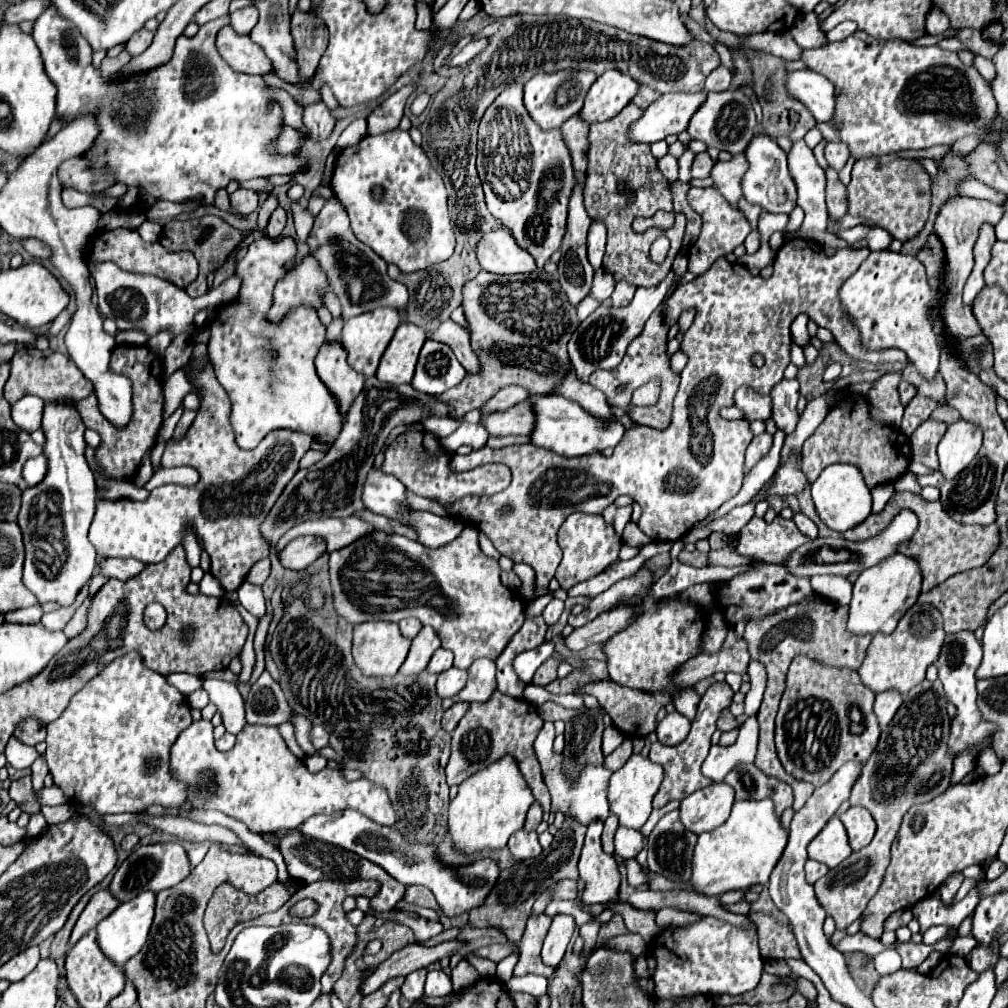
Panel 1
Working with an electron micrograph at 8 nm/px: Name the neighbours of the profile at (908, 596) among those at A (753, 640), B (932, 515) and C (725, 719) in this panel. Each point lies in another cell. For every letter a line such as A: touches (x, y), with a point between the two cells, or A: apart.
A: touches (851, 633)
B: touches (917, 564)
C: apart

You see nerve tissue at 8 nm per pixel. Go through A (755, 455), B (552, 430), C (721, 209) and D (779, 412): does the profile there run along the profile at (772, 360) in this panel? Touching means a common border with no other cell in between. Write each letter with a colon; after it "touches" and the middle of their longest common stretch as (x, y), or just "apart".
A: touches (744, 455)
B: touches (560, 454)
C: touches (711, 265)
D: touches (773, 385)

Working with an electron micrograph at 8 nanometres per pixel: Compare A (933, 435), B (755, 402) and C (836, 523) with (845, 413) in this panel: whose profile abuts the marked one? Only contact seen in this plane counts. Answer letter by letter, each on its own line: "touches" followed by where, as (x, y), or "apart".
A: touches (909, 449)
B: apart
C: touches (846, 463)

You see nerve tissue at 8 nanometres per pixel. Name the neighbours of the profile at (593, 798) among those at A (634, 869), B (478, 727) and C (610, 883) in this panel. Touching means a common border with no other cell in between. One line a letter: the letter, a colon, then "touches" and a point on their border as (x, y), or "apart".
A: apart
B: touches (541, 767)
C: touches (594, 820)

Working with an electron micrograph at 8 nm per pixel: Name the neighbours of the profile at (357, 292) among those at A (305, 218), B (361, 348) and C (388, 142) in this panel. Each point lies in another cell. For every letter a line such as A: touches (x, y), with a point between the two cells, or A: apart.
A: touches (311, 229)
B: touches (374, 311)
C: touches (355, 233)

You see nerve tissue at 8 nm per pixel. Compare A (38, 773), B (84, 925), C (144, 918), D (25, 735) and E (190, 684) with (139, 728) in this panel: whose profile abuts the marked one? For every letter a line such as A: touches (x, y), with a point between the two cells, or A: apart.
A: touches (46, 763)
B: apart
C: apart
D: touches (45, 732)
E: touches (175, 687)

